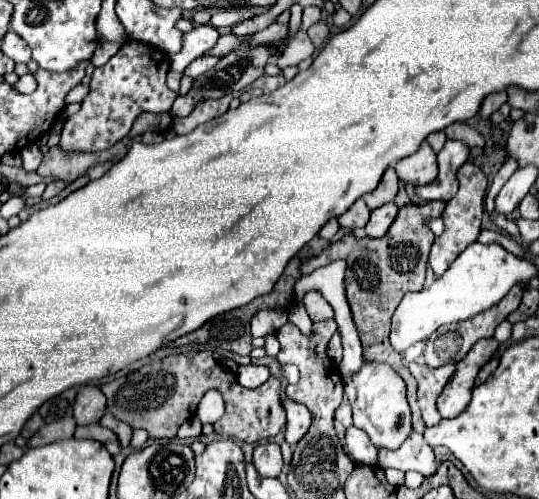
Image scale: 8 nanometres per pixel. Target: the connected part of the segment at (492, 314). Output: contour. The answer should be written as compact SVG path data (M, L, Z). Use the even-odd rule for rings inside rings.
M515 286L499 304L495 304L493 308L489 308L487 312L483 314L477 314L469 320L463 320L463 322L455 322L455 324L447 324L447 326L441 326L439 330L435 330L435 334L431 334L431 338L427 340L427 350L425 350L425 362L427 366L431 368L439 368L443 364L449 364L449 362L459 362L465 358L465 354L469 352L469 348L481 340L481 338L491 338L497 324L503 322L513 310L517 310L519 302L521 302L521 294L523 294L523 288L521 286Z

